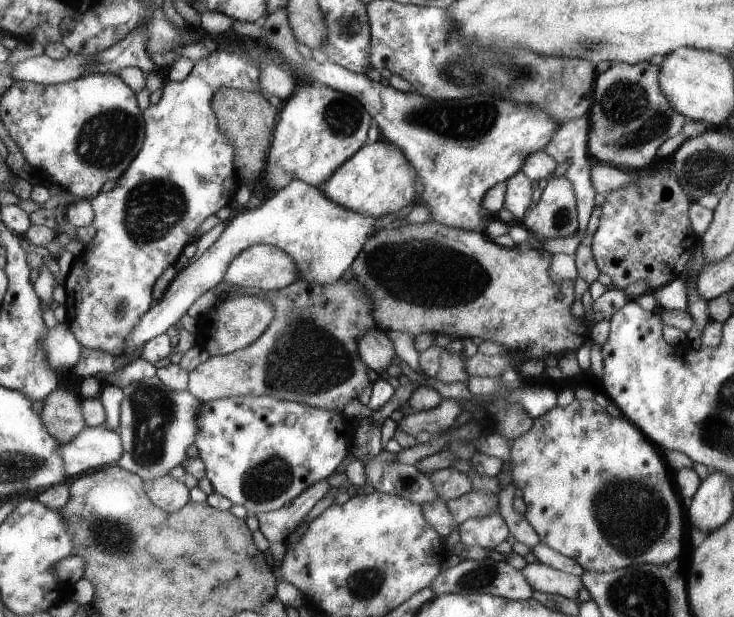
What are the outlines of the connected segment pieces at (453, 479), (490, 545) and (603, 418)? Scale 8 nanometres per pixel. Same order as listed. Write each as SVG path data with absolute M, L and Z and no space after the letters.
M454 467L438 469L428 476L434 483L440 500L444 502L458 498L473 489L470 477Z
M499 512L469 518L460 523L457 529L464 545L482 546L486 549L495 549L502 541L506 541L510 533Z
M575 398L565 408L558 405L544 416L534 419L533 427L513 442L509 461L514 486L522 490L522 498L527 506L524 516L538 533L541 542L560 554L573 558L586 571L611 573L635 564L667 565L670 560L680 556L680 552L682 552L682 506L680 506L680 498L672 484L670 468L668 468L666 460L662 458L662 454L658 452L658 448L632 422L628 422L628 418L621 416L612 418L612 415L608 414L606 409L598 405L596 401L583 401Z

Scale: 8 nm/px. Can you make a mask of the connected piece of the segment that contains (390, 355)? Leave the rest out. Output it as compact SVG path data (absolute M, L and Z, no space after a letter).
M378 328L368 331L361 336L361 343L358 343L358 346L362 360L369 368L386 377L388 368L394 364L394 358L396 358L394 344L386 332Z

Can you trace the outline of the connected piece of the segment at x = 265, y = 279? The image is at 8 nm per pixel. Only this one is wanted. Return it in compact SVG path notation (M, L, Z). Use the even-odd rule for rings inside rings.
M252 245L228 265L223 280L244 288L272 291L299 280L293 257L274 245Z

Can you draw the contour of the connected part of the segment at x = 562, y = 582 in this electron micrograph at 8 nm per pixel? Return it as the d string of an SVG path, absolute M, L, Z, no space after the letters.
M528 563L521 571L528 577L534 590L550 594L562 594L570 600L577 599L578 592L584 587L581 576L566 574L544 563Z

